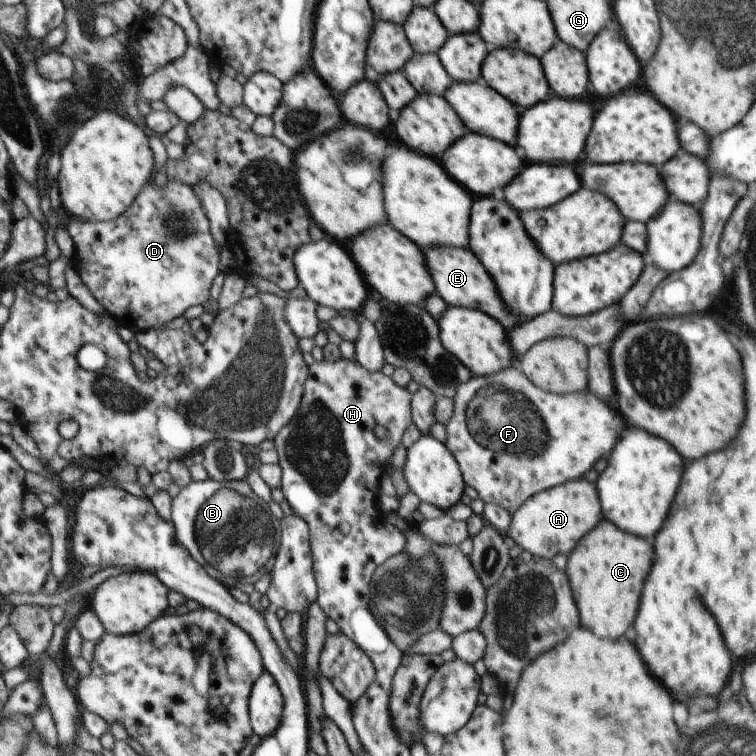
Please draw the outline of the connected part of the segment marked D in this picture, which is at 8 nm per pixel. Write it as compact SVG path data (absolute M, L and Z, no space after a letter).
M168 181L167 184L164 184L164 188L160 188L155 183L150 183L150 186L141 190L137 200L126 209L126 212L121 214L120 217L114 218L114 220L90 222L73 218L65 225L70 238L74 242L75 253L72 258L72 265L84 282L84 286L120 324L136 333L145 333L150 329L166 329L166 326L170 326L170 322L178 322L178 318L186 318L186 314L190 314L190 310L194 310L194 306L198 306L198 304L202 306L204 302L206 302L206 306L210 306L210 302L214 302L214 282L218 282L218 274L223 272L223 268L220 266L222 246L218 246L218 242L214 242L214 222L210 222L210 214L206 214L206 204L202 204L194 187L186 186L182 182Z

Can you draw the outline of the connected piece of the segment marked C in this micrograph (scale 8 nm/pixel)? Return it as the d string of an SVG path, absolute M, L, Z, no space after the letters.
M606 518L572 550L565 573L569 578L573 598L582 624L598 636L618 638L632 626L644 578L652 564L652 546L638 536L622 532Z

